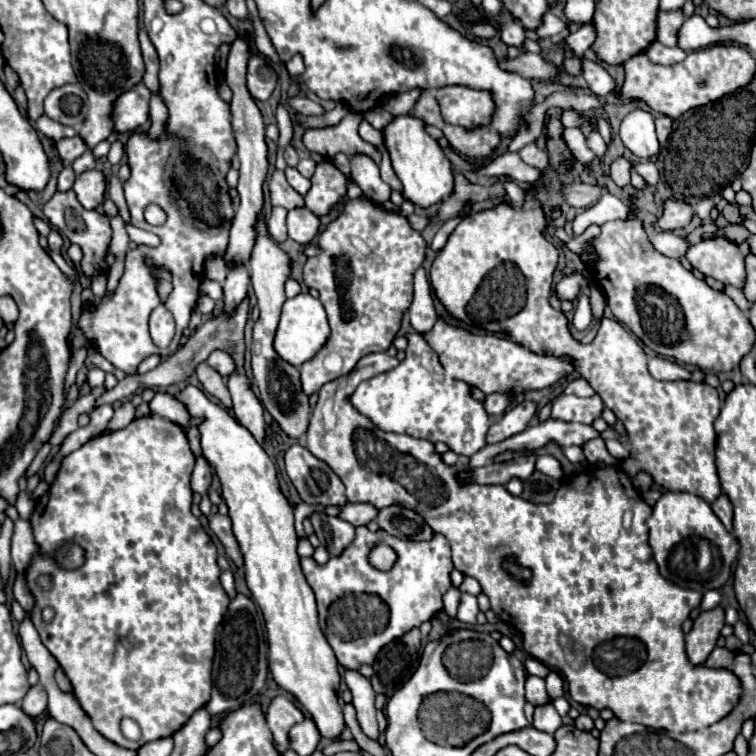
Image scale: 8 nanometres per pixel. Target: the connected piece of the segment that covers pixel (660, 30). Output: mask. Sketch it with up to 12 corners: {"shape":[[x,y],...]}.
{"shape":[[659,10],[657,41],[676,46],[676,32],[686,20],[680,10]]}

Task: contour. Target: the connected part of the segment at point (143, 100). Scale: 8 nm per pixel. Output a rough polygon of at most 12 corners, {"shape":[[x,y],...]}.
{"shape":[[140,82],[114,106],[114,130],[148,122],[150,90]]}

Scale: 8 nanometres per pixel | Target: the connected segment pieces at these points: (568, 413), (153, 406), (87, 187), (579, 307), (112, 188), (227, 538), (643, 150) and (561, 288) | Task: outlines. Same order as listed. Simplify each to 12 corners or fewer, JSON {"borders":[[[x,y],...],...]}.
{"borders":[[[558,394],[552,418],[592,424],[602,414],[600,396]],[[156,392],[148,406],[180,426],[192,420],[186,406],[170,392]],[[102,170],[82,172],[72,188],[88,210],[106,194]],[[580,296],[572,328],[582,332],[592,324],[590,300]],[[114,176],[108,180],[108,198],[118,206],[124,224],[130,212],[124,200],[122,184]],[[210,516],[210,528],[220,538],[230,560],[242,568],[244,560],[232,532],[230,516]],[[634,110],[622,120],[620,138],[644,160],[660,150],[654,118]],[[582,272],[564,276],[554,286],[558,300],[574,302],[590,278]]]}

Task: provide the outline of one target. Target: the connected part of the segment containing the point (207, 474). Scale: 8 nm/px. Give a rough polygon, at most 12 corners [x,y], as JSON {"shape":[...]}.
{"shape":[[198,456],[192,472],[192,490],[206,494],[212,468]]}

